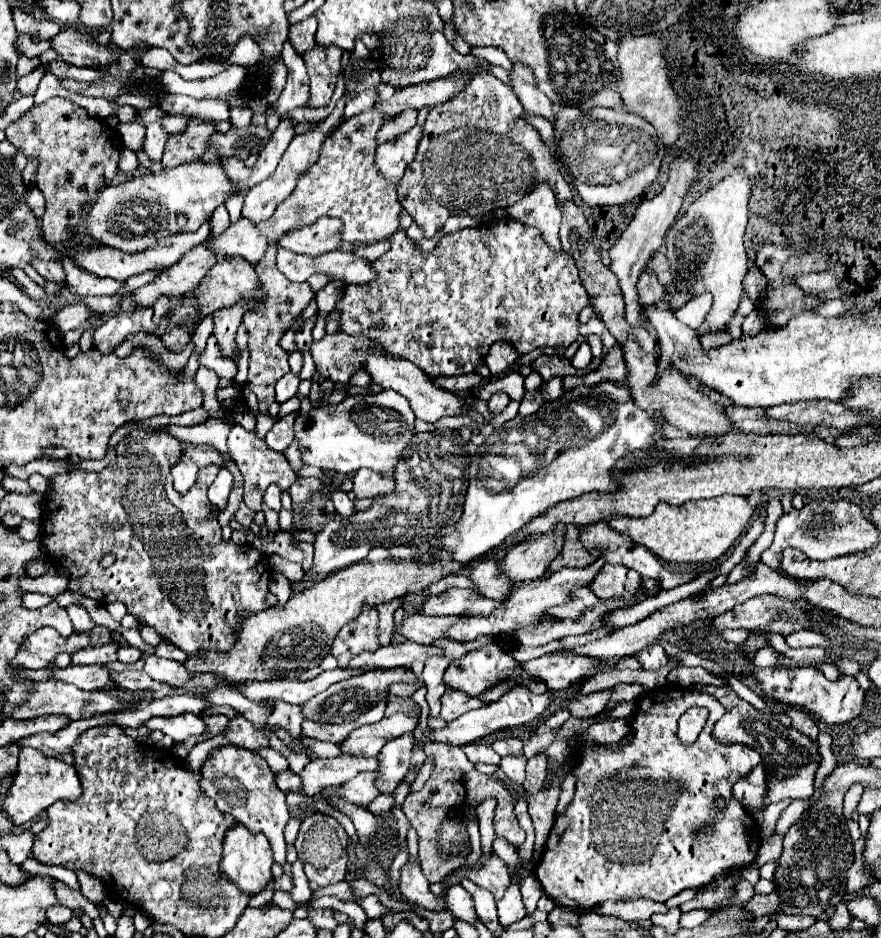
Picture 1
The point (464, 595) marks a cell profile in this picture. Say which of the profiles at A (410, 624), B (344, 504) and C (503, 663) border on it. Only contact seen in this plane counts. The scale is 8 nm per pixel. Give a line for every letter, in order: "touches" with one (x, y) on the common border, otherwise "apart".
A: touches (433, 615)
B: apart
C: apart

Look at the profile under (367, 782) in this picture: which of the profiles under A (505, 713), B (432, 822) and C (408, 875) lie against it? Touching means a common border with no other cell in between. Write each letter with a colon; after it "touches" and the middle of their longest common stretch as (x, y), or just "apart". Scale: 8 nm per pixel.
A: apart
B: apart
C: apart

